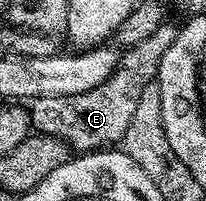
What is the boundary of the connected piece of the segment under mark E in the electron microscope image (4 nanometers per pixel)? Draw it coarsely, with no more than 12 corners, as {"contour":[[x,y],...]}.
{"contour":[[179,26],[129,46],[100,87],[29,102],[31,126],[79,154],[119,144]]}

